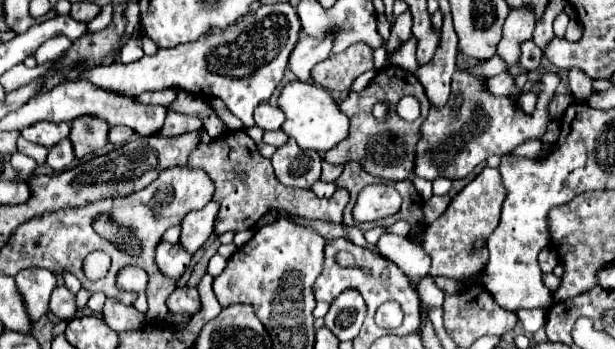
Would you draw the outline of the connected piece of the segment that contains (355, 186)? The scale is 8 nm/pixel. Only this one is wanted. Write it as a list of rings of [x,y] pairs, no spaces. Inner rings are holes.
[[[348,164],[344,166],[344,172],[340,174],[340,178],[336,180],[336,188],[346,188],[350,192],[350,202],[354,204],[356,202],[356,196],[358,192],[368,186],[368,184],[378,184],[382,182],[380,178],[374,178],[374,176],[368,176],[360,166],[356,164]]]

